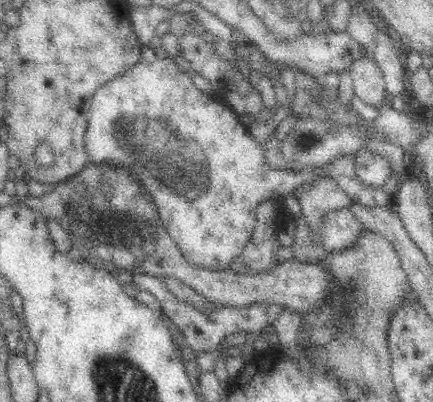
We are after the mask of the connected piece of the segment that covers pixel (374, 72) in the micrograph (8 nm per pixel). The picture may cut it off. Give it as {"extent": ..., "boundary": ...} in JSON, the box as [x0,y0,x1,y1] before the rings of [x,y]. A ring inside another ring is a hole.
{"extent":[350,45,386,105],"boundary":[[[360,45],[362,53],[356,58],[350,68],[352,89],[354,95],[366,105],[383,105],[386,95],[384,78],[371,49]]]}

